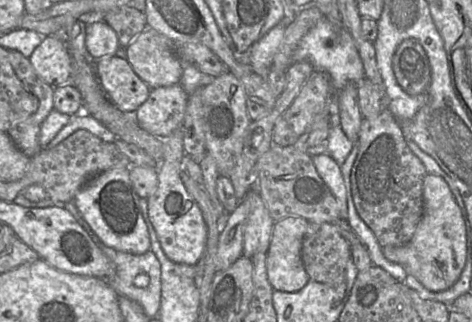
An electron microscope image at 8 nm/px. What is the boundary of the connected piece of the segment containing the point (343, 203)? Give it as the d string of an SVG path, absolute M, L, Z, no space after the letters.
M328 153L314 155L312 156L312 161L318 174L329 187L339 204L340 218L347 220L347 198L341 173L341 165L339 165Z

